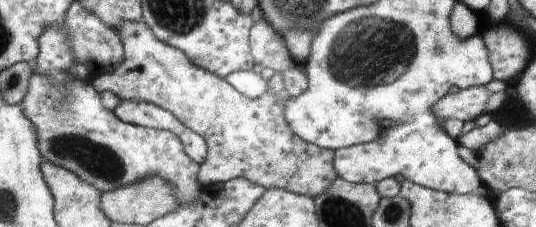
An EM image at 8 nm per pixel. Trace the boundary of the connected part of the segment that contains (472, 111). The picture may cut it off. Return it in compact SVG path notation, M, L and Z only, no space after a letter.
M487 84L460 89L447 95L435 105L435 116L445 120L456 118L462 122L475 121L480 115L488 112L486 106L492 94Z

